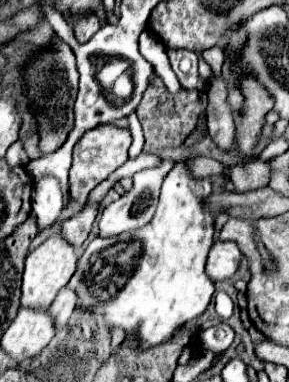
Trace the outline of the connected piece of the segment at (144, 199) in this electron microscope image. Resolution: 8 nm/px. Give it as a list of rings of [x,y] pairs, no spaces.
[[[166,159],[160,167],[154,167],[154,169],[144,169],[140,173],[136,173],[132,179],[134,179],[134,187],[130,193],[126,193],[124,197],[120,197],[118,201],[110,203],[104,211],[102,211],[102,217],[98,221],[98,229],[100,229],[100,237],[114,237],[114,235],[120,235],[124,231],[132,231],[132,229],[140,229],[144,225],[150,223],[150,219],[154,217],[156,213],[156,205],[158,205],[158,193],[160,193],[160,185],[162,185],[162,179],[164,175],[174,167],[174,161]]]

